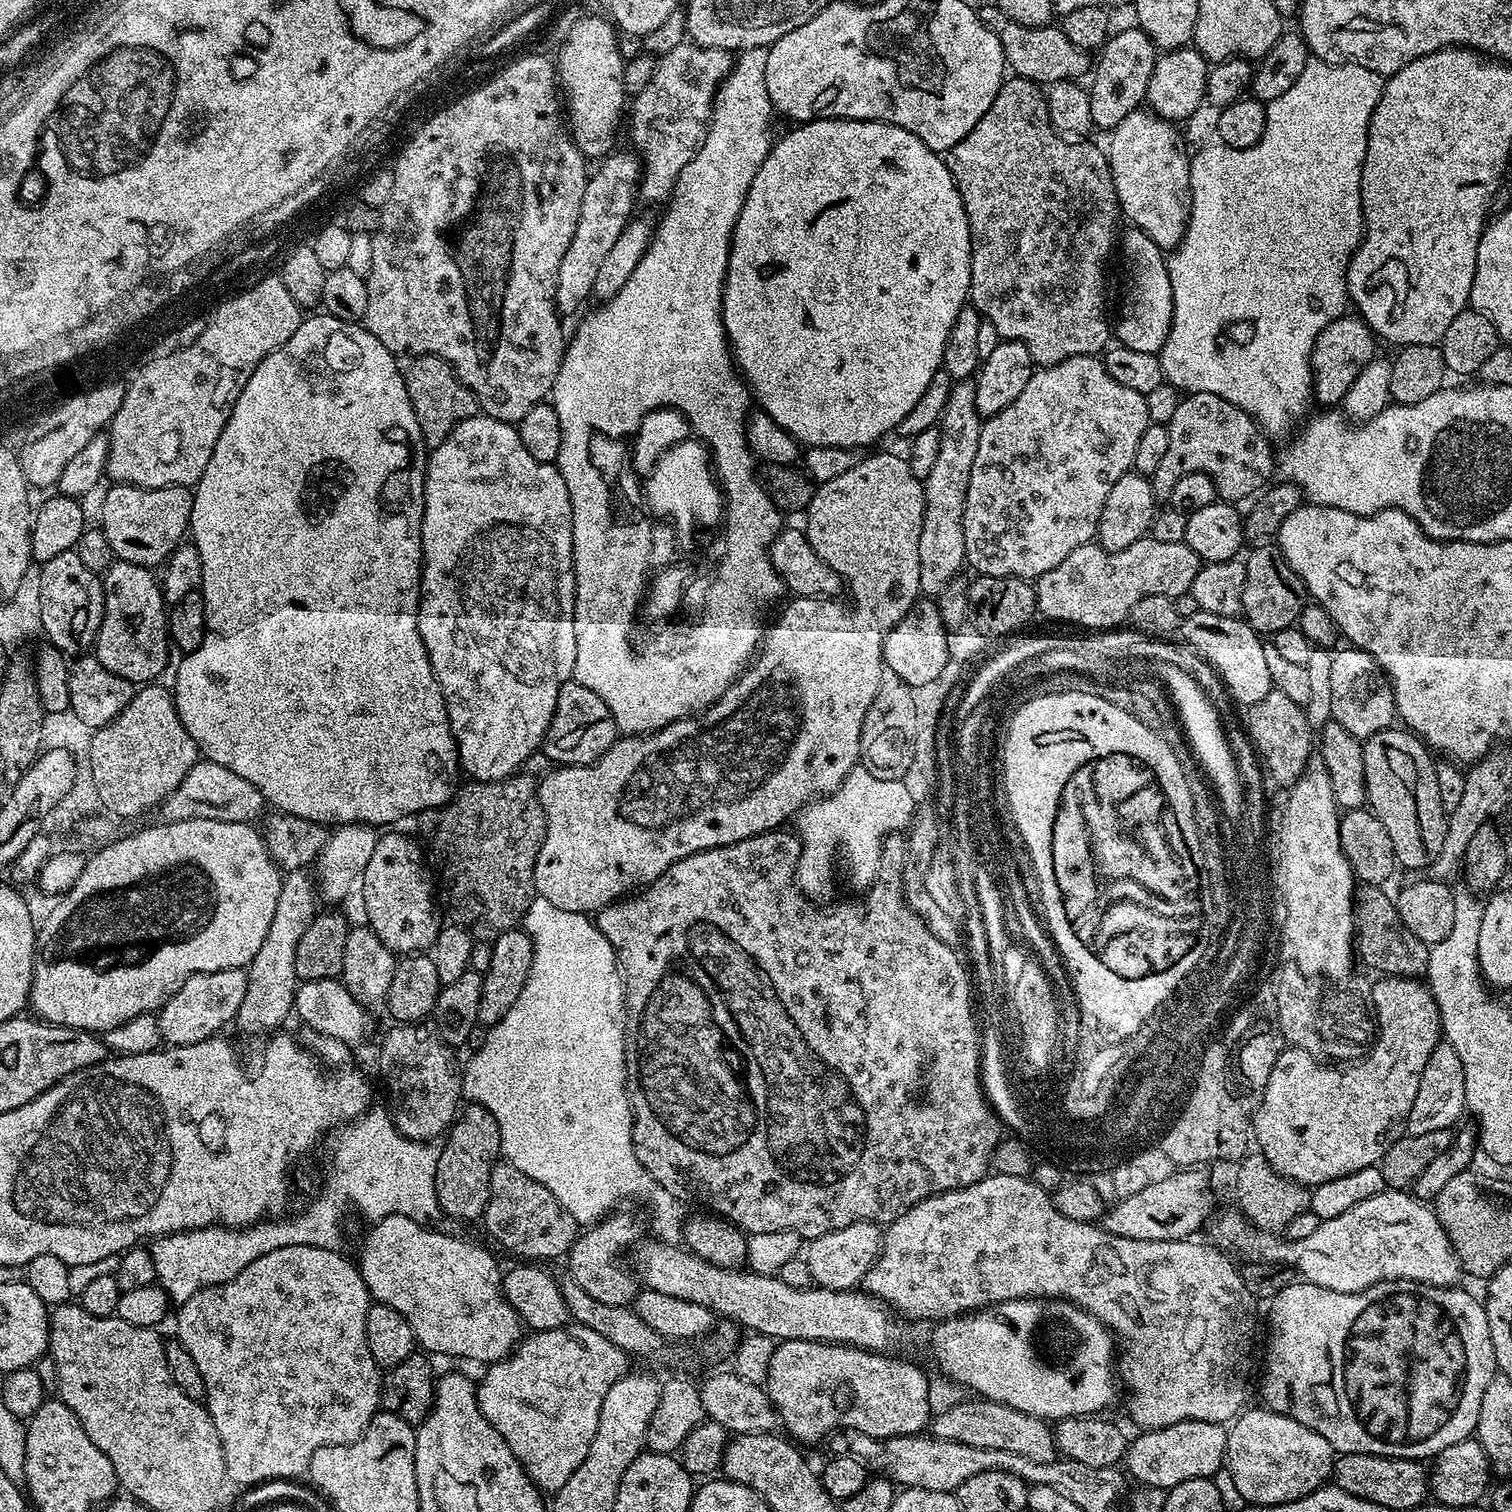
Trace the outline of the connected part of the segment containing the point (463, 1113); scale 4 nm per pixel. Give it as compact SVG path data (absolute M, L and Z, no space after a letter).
M469 1103L467 1106L461 1107L440 1148L438 1170L436 1171L436 1197L440 1203L441 1213L445 1217L453 1216L456 1220L476 1221L483 1217L490 1198L490 1174L501 1156L500 1131L494 1114L490 1114L490 1110L486 1110L483 1104Z

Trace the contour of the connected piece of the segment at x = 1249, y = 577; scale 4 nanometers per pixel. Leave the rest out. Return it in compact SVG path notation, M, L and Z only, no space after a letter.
M1264 542L1261 548L1246 556L1246 582L1242 590L1243 619L1256 632L1271 634L1293 627L1306 607L1306 589L1302 578L1288 565L1288 560L1272 542Z

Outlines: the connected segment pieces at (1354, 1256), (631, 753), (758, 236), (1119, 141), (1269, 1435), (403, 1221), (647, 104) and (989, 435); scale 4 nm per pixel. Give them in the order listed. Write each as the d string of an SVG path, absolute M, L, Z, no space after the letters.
M1385 1190L1374 1198L1366 1198L1366 1202L1358 1202L1358 1206L1346 1210L1346 1214L1338 1214L1338 1218L1321 1220L1318 1230L1301 1240L1255 1232L1247 1217L1239 1210L1224 1212L1214 1220L1211 1221L1213 1224L1210 1240L1215 1247L1237 1257L1245 1256L1243 1259L1248 1262L1295 1265L1298 1272L1300 1267L1300 1272L1304 1275L1301 1277L1307 1283L1317 1284L1326 1290L1357 1292L1383 1280L1416 1280L1420 1284L1433 1284L1439 1288L1450 1288L1461 1283L1460 1259L1452 1249L1446 1230L1438 1222L1435 1211L1425 1201L1416 1199L1404 1190Z
M880 452L877 456L865 455L858 466L854 466L854 470L846 470L846 474L838 474L838 478L830 478L830 482L817 487L810 506L806 509L807 516L808 540L814 551L833 570L842 574L847 591L852 591L852 608L843 608L836 598L796 596L790 599L792 601L777 614L776 621L767 625L760 647L748 667L728 687L726 694L722 694L722 698L705 708L702 714L695 718L676 720L656 732L617 739L610 751L595 764L556 766L551 769L553 772L546 773L544 781L541 779L536 789L538 808L540 804L544 811L544 841L538 844L536 862L532 865L536 896L539 899L550 902L550 906L558 906L558 910L595 914L606 905L615 904L627 897L633 890L640 890L654 883L671 864L690 854L705 852L707 848L721 848L779 829L783 820L791 821L817 794L837 792L844 779L852 773L852 769L861 763L859 739L862 738L863 719L886 677L884 636L898 622L902 622L902 618L914 607L921 595L918 540L922 534L924 517L924 485L921 477L915 476L910 470L903 455L895 456L892 452Z
M810 120L801 123L793 132L788 132L780 141L773 143L768 150L768 156L762 162L758 174L754 174L754 182L750 182L750 190L744 199L742 210L738 214L738 222L732 231L732 249L728 255L728 269L724 279L724 301L722 302L722 318L724 319L724 335L728 337L728 346L732 354L733 361L742 373L751 395L756 400L759 407L782 430L786 430L794 439L804 446L838 446L839 448L859 448L867 449L867 444L872 444L875 440L883 438L887 432L896 432L898 422L914 410L918 398L926 391L926 386L930 386L930 378L941 371L944 362L944 351L946 350L946 338L950 338L950 330L958 318L960 309L969 303L972 291L972 271L970 262L972 261L972 243L970 242L970 226L966 218L966 210L962 206L962 198L956 189L954 178L950 174L945 157L939 152L932 152L924 145L910 130L902 130L893 124L884 124L881 120Z
M1151 110L1126 114L1106 143L1110 174L1118 194L1123 219L1140 228L1162 250L1175 250L1188 229L1192 209L1189 153L1184 153L1184 140L1175 123L1164 120Z
M1257 1406L1241 1411L1228 1428L1226 1467L1248 1506L1285 1504L1325 1487L1332 1475L1334 1450L1322 1434L1289 1416Z
M394 1214L377 1220L369 1228L372 1229L364 1236L364 1249L360 1252L360 1260L358 1259L358 1267L368 1287L369 1297L375 1303L385 1304L394 1310L398 1310L398 1314L402 1314L406 1318L406 1322L410 1322L410 1330L414 1330L416 1343L425 1353L433 1354L432 1352L437 1352L440 1356L461 1356L464 1360L477 1360L480 1366L494 1364L512 1353L512 1349L522 1339L522 1331L520 1332L522 1321L519 1314L514 1310L512 1303L504 1299L502 1267L500 1268L499 1262L482 1245L471 1244L470 1241L463 1240L460 1236L447 1236L444 1232L435 1232L432 1229L435 1227L422 1225L414 1218L402 1214Z
M691 42L674 46L674 50L659 57L654 78L650 78L646 90L639 92L630 104L631 147L638 153L642 165L638 189L641 201L649 200L656 204L671 197L677 178L690 158L698 154L706 138L716 103L716 91L732 71L733 63L733 53L724 48L707 48Z
M1099 355L1075 356L1074 358L1066 358L1057 364L1051 364L1048 368L1037 367L1032 373L1030 382L1026 382L1022 394L1018 394L1018 398L1014 398L1014 402L1010 402L1010 406L1006 406L998 414L987 417L980 425L978 454L974 454L974 466L970 466L970 486L966 490L966 506L964 507L964 559L967 567L969 569L972 567L973 573L981 576L1016 576L1020 580L1032 582L1042 574L1046 574L1046 570L1054 570L1054 566L1058 566L1058 562L1062 562L1062 558L1066 558L1066 554L1070 554L1073 550L1078 550L1078 546L1093 543L1096 540L1098 522L1102 518L1102 506L1106 506L1106 498L1110 494L1112 487L1114 487L1114 482L1118 482L1118 478L1122 478L1128 472L1133 471L1132 463L1134 462L1134 450L1138 450L1138 438L1142 438L1142 434L1146 431L1146 426L1150 423L1144 398L1142 394L1138 394L1138 390L1130 390L1127 386L1122 386L1122 382L1114 382L1114 378L1110 378L1103 359Z

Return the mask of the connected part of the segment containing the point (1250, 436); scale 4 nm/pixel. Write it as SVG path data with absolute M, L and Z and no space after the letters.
M1193 392L1185 395L1167 426L1170 447L1150 478L1157 501L1167 502L1178 478L1191 472L1213 476L1218 482L1219 499L1224 502L1240 502L1251 492L1259 493L1273 479L1278 460L1274 452L1272 456L1269 437L1251 416L1218 394Z

